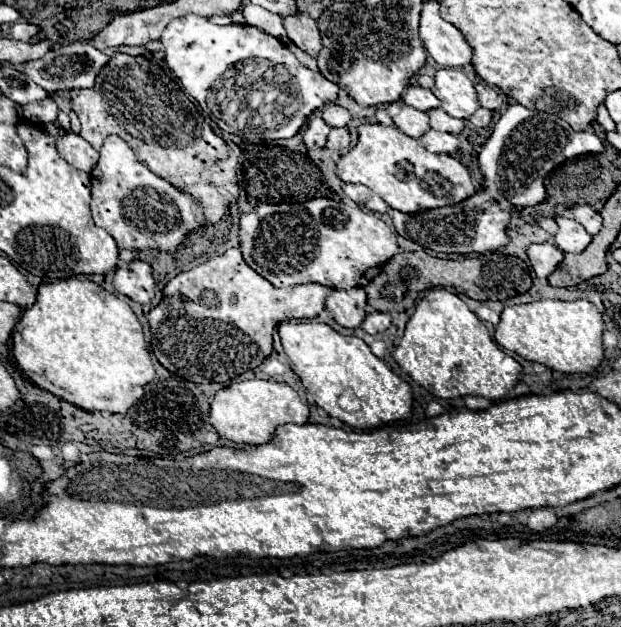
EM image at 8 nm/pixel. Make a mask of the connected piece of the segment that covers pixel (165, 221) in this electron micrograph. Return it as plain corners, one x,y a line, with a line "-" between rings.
109,136
99,154
101,158
91,172
91,214
95,224
107,230
119,248
179,250
185,236
203,222
197,200
155,176
137,160
133,150
119,136

